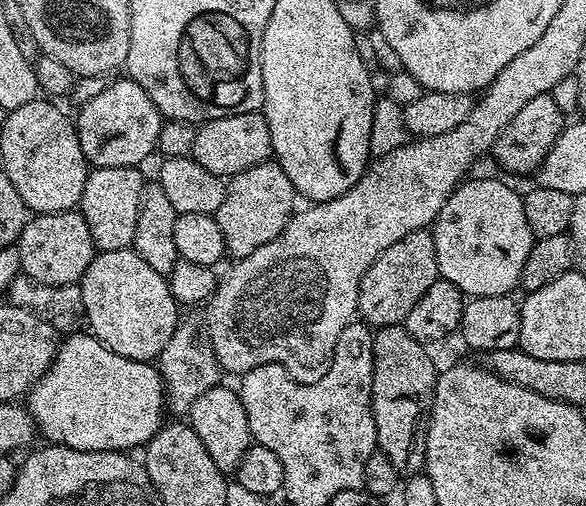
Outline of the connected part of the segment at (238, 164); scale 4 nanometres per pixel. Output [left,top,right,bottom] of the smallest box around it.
[191,111,273,177]

